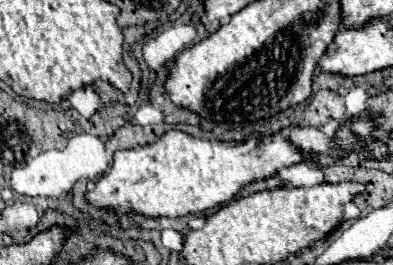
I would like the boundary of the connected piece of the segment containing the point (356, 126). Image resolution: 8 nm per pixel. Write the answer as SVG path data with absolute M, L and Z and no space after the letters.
M367 116L367 118L363 118L363 120L353 120L353 132L359 134L361 138L367 138L367 136L371 134L373 126L375 126L375 124L373 124L371 116Z

